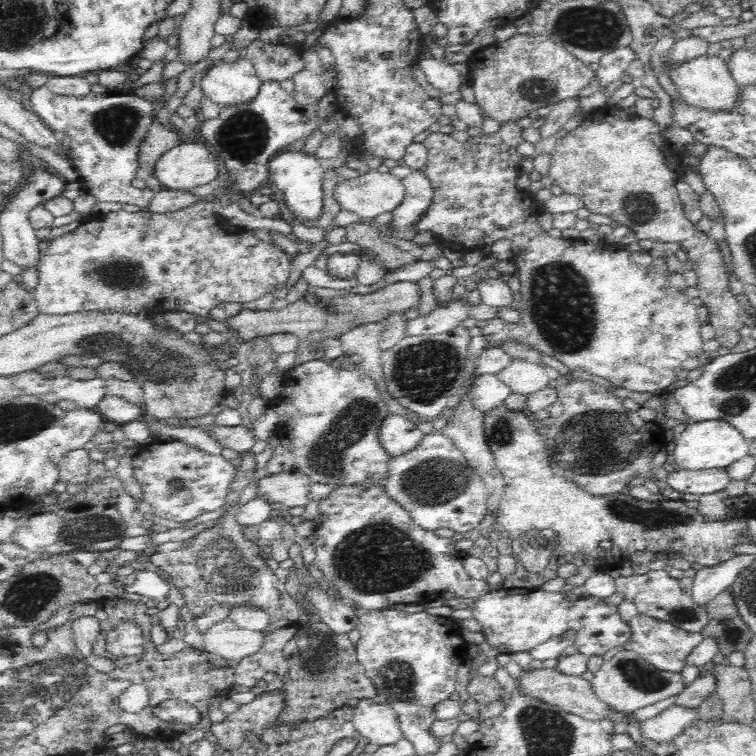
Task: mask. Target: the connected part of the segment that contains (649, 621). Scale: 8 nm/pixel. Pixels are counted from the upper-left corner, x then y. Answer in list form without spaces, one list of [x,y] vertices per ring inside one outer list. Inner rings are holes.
[[[640,615],[632,618],[629,627],[630,638],[626,644],[623,644],[623,648],[636,652],[648,665],[660,671],[671,673],[682,672],[682,668],[687,664],[687,658],[696,650],[705,637],[703,633],[688,632],[683,628],[672,625],[670,622],[660,622],[654,618]]]

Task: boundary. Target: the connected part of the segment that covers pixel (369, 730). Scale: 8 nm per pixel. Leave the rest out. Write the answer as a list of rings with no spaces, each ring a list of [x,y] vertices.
[[[371,699],[359,700],[353,714],[353,725],[364,738],[368,739],[369,743],[377,744],[380,747],[396,744],[403,738],[402,729],[398,724],[397,714],[388,705],[384,705],[382,702],[375,703]]]

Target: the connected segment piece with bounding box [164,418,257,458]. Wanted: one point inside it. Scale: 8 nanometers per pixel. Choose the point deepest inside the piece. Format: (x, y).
(237, 441)

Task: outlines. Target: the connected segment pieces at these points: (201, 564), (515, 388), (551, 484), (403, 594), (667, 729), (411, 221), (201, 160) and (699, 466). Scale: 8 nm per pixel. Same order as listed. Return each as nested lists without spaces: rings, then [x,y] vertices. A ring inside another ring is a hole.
[[[238,505],[228,509],[221,518],[222,522],[212,531],[198,534],[194,540],[179,545],[176,551],[158,553],[149,551],[150,562],[170,576],[172,586],[184,592],[184,601],[190,600],[185,606],[188,606],[194,620],[206,614],[208,609],[212,610],[218,606],[229,609],[246,606],[265,611],[269,615],[271,623],[264,629],[265,633],[299,627],[300,608],[297,602],[286,592],[284,583],[280,582],[274,570],[268,567],[268,562],[260,554],[260,551],[263,551],[268,555],[268,559],[273,559],[273,546],[260,547],[243,536],[241,524],[235,518],[237,508]]]
[[[513,359],[510,366],[507,366],[497,375],[504,384],[512,389],[513,393],[525,397],[544,390],[550,382],[544,366],[518,359]]]
[[[500,405],[494,410],[485,413],[484,421],[487,431],[488,442],[496,459],[496,466],[504,468],[500,470],[502,476],[506,478],[506,492],[497,509],[496,522],[493,524],[489,534],[489,545],[498,549],[500,555],[509,555],[514,557],[512,542],[529,531],[550,532],[553,538],[553,552],[543,569],[544,572],[533,574],[528,570],[523,562],[516,559],[516,570],[498,584],[502,589],[538,589],[544,582],[556,578],[558,566],[564,562],[574,562],[574,564],[588,564],[595,566],[600,572],[609,573],[613,567],[620,567],[625,561],[630,560],[632,554],[644,550],[658,555],[661,551],[675,551],[680,553],[688,562],[698,562],[703,566],[712,566],[728,560],[735,556],[730,550],[738,541],[737,531],[747,528],[745,525],[746,516],[734,518],[730,522],[705,522],[694,508],[686,507],[683,498],[675,500],[663,498],[657,502],[640,501],[632,498],[630,495],[621,493],[606,497],[591,496],[588,492],[580,489],[576,482],[568,482],[568,479],[562,476],[555,476],[551,467],[550,456],[548,456],[546,437],[542,438],[536,427],[522,412],[508,411],[504,405]],[[604,540],[612,542],[610,550],[604,550],[600,543]]]
[[[342,488],[333,490],[318,504],[320,520],[314,545],[316,558],[310,564],[322,572],[322,580],[328,582],[341,598],[351,598],[359,609],[366,611],[385,610],[389,605],[416,605],[431,602],[441,595],[460,598],[478,598],[488,594],[490,584],[472,578],[462,560],[458,558],[456,543],[452,538],[440,538],[432,530],[425,530],[412,519],[408,510],[394,501],[383,488]]]
[[[676,702],[656,716],[642,721],[641,732],[646,738],[665,742],[676,738],[698,719],[700,715],[697,708],[682,706]]]
[[[413,171],[405,179],[402,180],[406,187],[406,196],[402,204],[394,212],[392,212],[392,219],[386,223],[383,231],[383,238],[388,242],[397,246],[398,243],[412,243],[418,239],[418,234],[422,232],[419,229],[420,221],[429,209],[434,198],[434,189],[428,177],[421,172]]]
[[[184,140],[181,145],[164,153],[154,164],[151,174],[162,188],[184,193],[197,185],[216,180],[218,165],[209,146]]]
[[[728,422],[688,424],[673,450],[676,464],[687,472],[726,470],[728,466],[734,464],[740,458],[744,458],[747,454],[749,454],[748,443],[734,427],[728,425]]]

